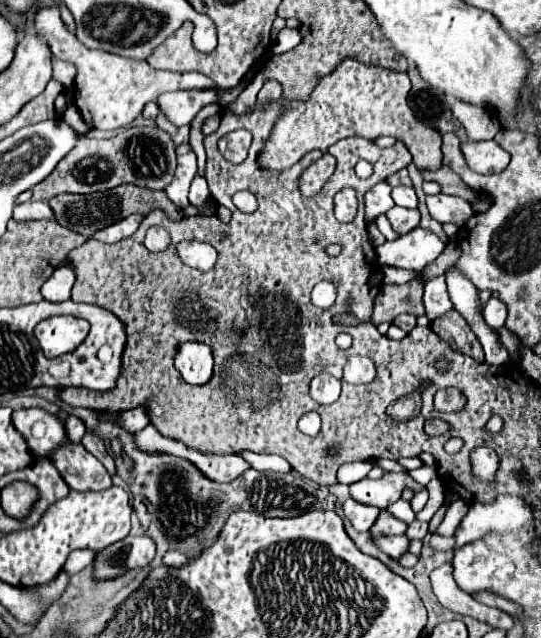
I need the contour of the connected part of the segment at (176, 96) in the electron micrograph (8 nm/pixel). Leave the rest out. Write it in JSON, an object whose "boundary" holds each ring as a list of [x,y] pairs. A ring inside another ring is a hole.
{"boundary":[[[205,88],[205,90],[177,90],[177,92],[167,92],[159,96],[157,104],[161,112],[175,124],[183,126],[189,124],[195,114],[207,106],[207,104],[217,104],[217,88]]]}

